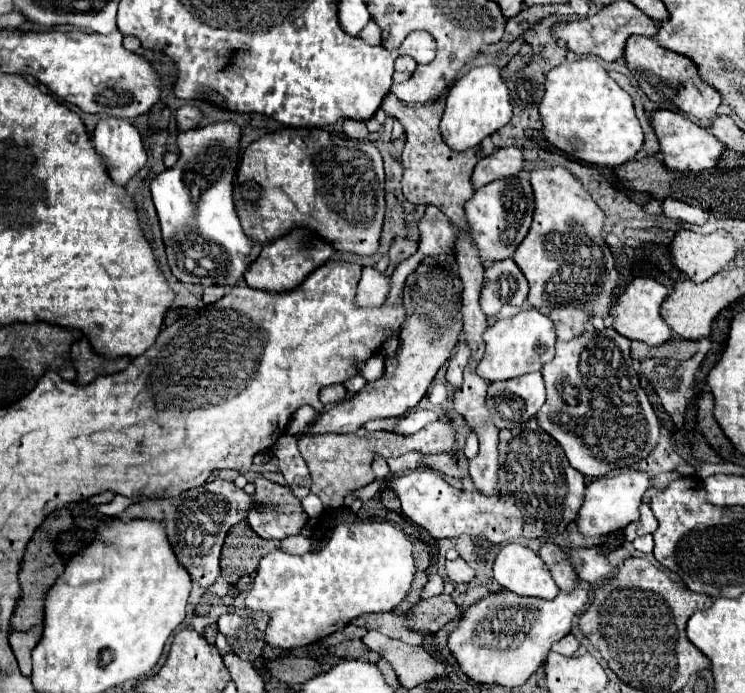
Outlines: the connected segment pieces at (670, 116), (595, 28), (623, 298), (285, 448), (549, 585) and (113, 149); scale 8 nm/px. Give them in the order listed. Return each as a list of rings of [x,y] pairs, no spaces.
[[[658,109],[658,111],[652,111],[650,123],[652,123],[652,129],[654,129],[658,143],[660,143],[662,163],[672,171],[704,171],[704,169],[710,169],[718,163],[722,151],[726,149],[714,135],[710,135],[708,129],[698,127],[688,117],[684,117],[682,113]]]
[[[616,1],[606,7],[602,7],[596,15],[584,17],[584,19],[574,19],[568,23],[556,23],[550,27],[552,35],[556,39],[562,39],[566,47],[578,55],[598,55],[604,61],[616,61],[624,55],[624,45],[630,35],[644,35],[644,37],[654,37],[658,25],[648,19],[636,5],[628,1]]]
[[[636,277],[616,299],[616,303],[610,307],[610,315],[614,317],[614,329],[624,335],[626,339],[644,341],[646,345],[660,345],[666,343],[666,339],[672,335],[672,329],[664,323],[660,317],[660,303],[666,299],[668,289],[660,283],[656,283],[650,277]]]
[[[282,435],[272,453],[278,457],[278,465],[280,465],[280,473],[284,475],[292,495],[302,501],[308,493],[310,493],[310,471],[304,463],[304,459],[300,457],[298,453],[298,447],[296,447],[298,439],[294,435]]]
[[[518,543],[500,549],[494,561],[494,579],[504,589],[526,597],[554,599],[560,591],[544,561],[532,549]]]
[[[102,119],[94,131],[94,147],[108,167],[110,179],[122,187],[146,163],[146,149],[138,129],[122,119]]]

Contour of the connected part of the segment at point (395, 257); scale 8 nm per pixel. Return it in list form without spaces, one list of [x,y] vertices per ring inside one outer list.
[[[396,239],[390,247],[390,265],[396,267],[398,263],[402,263],[404,259],[408,259],[410,255],[416,253],[416,243],[410,239]]]

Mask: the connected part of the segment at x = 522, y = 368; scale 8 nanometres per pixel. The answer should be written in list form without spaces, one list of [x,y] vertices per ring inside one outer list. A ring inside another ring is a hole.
[[[526,309],[510,319],[498,319],[494,325],[490,325],[484,331],[484,343],[486,353],[482,361],[476,367],[476,373],[488,381],[506,381],[520,377],[524,373],[540,371],[546,363],[554,359],[554,343],[556,343],[556,331],[554,323],[540,313],[538,309]]]

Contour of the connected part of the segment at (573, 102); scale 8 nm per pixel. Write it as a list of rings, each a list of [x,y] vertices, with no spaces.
[[[592,59],[558,65],[546,75],[546,93],[538,107],[546,139],[576,161],[616,167],[638,153],[644,135],[636,119],[630,95]]]

